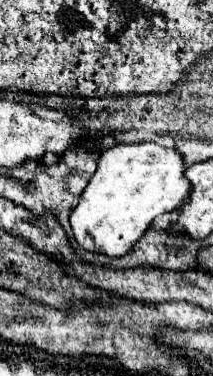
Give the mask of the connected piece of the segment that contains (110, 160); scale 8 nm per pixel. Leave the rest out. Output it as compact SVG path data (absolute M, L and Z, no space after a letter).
M157 142L113 146L101 152L97 172L71 212L75 240L85 250L101 252L111 258L123 256L159 214L185 204L191 188L191 182L185 178L185 158L177 148L167 148Z

